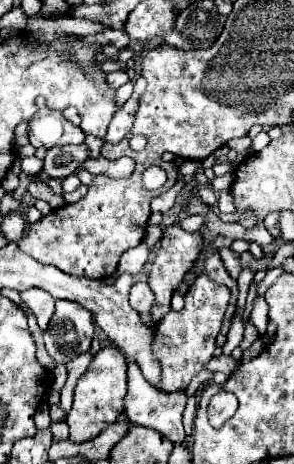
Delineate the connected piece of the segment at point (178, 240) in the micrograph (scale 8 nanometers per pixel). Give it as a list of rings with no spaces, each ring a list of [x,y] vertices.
[[[171,225],[171,227],[163,229],[163,239],[159,243],[159,251],[157,251],[155,263],[151,265],[151,277],[149,277],[149,287],[155,293],[155,303],[153,303],[151,311],[149,311],[151,313],[151,325],[149,325],[151,329],[155,329],[155,325],[169,313],[173,289],[183,281],[185,273],[191,269],[191,265],[199,257],[201,247],[203,247],[203,237],[199,235],[199,231],[187,233],[181,227],[177,227],[177,225]]]

